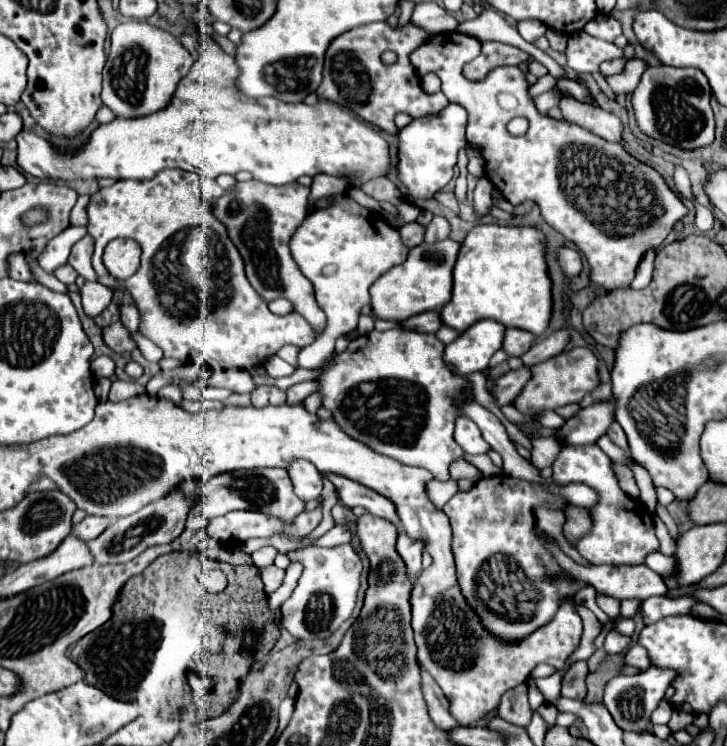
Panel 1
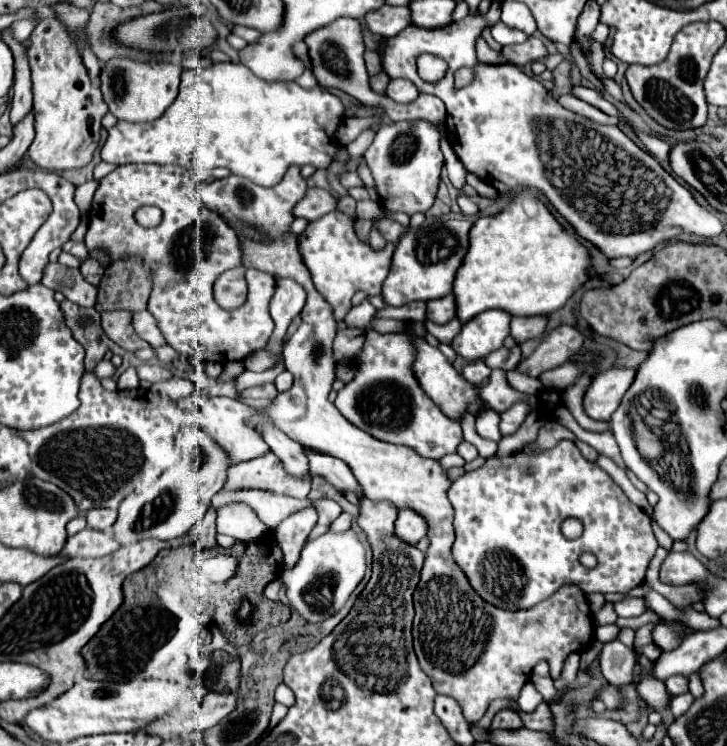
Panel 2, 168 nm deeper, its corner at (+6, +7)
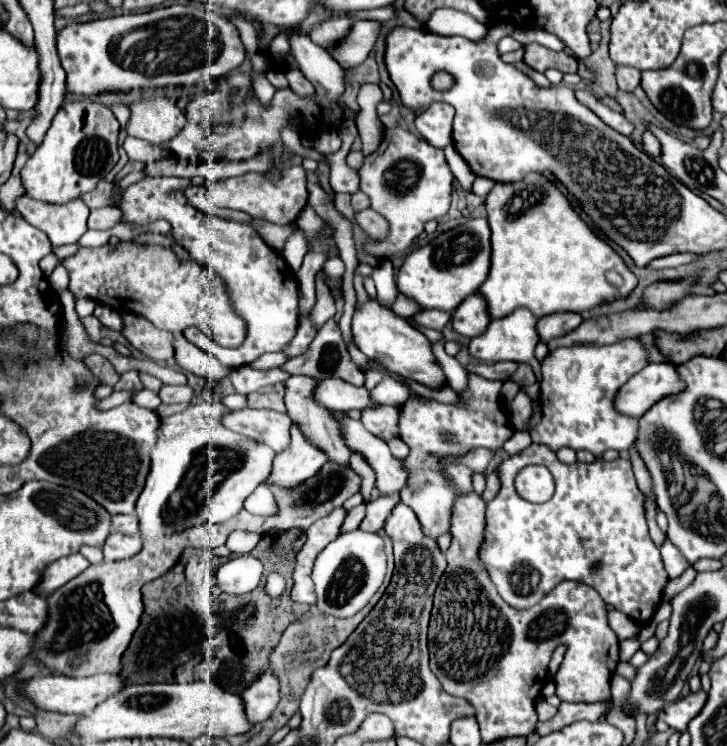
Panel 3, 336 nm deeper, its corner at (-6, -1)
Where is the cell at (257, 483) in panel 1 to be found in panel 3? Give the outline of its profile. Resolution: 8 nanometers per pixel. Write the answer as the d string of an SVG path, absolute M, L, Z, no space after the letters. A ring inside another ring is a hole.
M292 425L292 445L274 457L272 473L266 479L266 485L296 489L304 481L320 473L324 463L324 453L312 449L312 445L304 441L300 429Z

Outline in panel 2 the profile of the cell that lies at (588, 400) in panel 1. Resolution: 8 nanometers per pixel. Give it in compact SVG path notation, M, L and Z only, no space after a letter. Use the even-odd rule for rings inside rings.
M582 375L579 379L571 386L566 388L563 392L565 399L565 406L570 410L570 413L574 415L574 419L578 421L580 427L588 429L588 431L608 431L610 425L604 423L604 421L594 421L586 415L583 407L583 394L591 383L589 375Z

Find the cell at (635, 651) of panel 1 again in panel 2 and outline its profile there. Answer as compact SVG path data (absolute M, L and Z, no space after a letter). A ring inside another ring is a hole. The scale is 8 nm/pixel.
M648 623L648 625L642 625L636 629L636 641L634 645L648 645L652 643L652 629L656 627L656 623Z

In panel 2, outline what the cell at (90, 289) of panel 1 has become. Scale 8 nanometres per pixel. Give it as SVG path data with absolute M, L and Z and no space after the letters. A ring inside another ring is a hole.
M88 259L88 261L80 267L80 271L82 271L84 279L88 279L92 285L98 285L100 279L102 279L102 273L104 273L104 269L100 267L100 263L94 261L94 259Z

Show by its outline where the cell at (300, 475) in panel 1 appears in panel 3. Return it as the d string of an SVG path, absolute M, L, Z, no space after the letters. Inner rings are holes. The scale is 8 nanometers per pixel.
M240 409L240 411L226 413L222 417L222 423L240 435L266 443L268 447L276 449L276 453L288 449L288 445L290 445L292 421L290 421L288 413Z

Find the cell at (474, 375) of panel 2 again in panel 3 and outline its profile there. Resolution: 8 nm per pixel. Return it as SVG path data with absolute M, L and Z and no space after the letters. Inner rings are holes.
M476 373L468 377L468 391L462 395L464 407L442 405L438 401L416 401L408 399L402 405L400 417L400 439L410 447L410 455L404 459L410 479L406 489L402 489L400 499L418 517L424 535L438 539L450 531L450 507L458 493L472 491L472 471L464 465L440 465L438 459L444 455L464 455L472 447L486 447L498 451L502 443L512 437L512 427L508 421L508 411L500 399L500 381L484 379ZM442 433L452 433L452 443L442 439Z

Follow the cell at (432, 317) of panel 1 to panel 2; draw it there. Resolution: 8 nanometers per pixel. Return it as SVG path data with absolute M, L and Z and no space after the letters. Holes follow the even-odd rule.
M446 295L444 299L434 299L434 301L428 301L428 319L434 321L434 323L448 323L456 317L456 299L454 295Z

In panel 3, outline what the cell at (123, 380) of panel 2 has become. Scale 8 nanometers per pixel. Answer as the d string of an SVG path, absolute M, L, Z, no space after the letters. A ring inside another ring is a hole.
M114 391L108 399L102 399L98 403L98 409L110 409L110 407L116 407L120 403L132 401L135 391Z

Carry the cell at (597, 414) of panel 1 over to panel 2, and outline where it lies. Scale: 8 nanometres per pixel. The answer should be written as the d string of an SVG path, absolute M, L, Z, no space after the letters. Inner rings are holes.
M614 367L600 373L584 395L584 409L596 421L608 421L610 415L618 409L628 385L632 385L636 369Z

